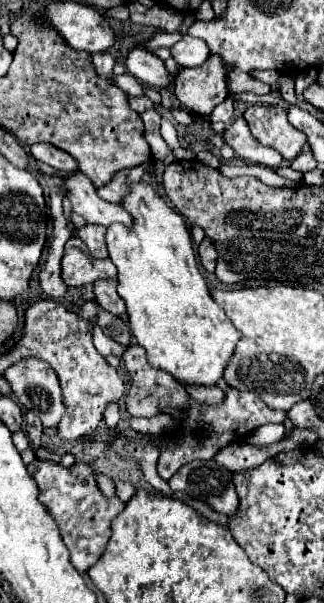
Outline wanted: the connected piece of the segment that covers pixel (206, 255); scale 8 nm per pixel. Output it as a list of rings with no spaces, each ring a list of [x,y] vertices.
[[[205,236],[203,242],[199,244],[199,260],[201,260],[201,266],[203,266],[207,272],[213,272],[213,270],[215,270],[217,252],[215,252],[215,246],[211,244],[211,240],[207,240],[207,236]]]

